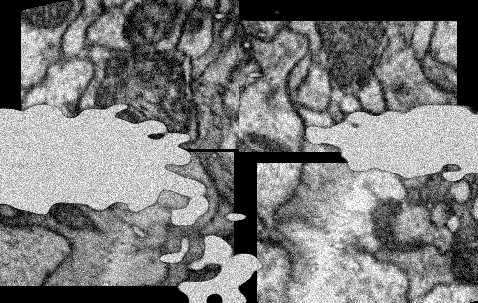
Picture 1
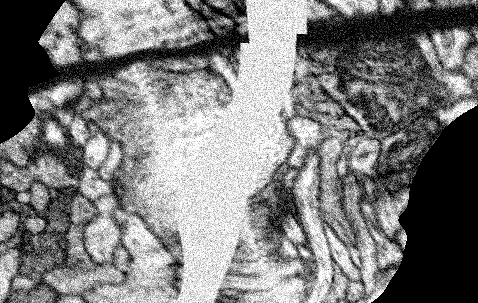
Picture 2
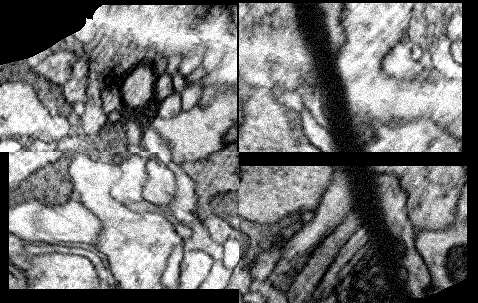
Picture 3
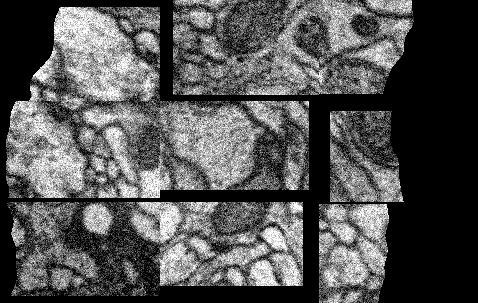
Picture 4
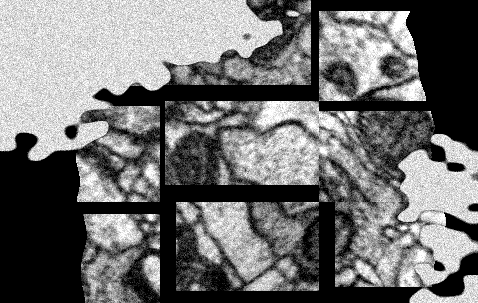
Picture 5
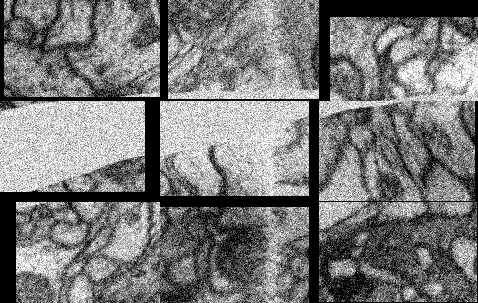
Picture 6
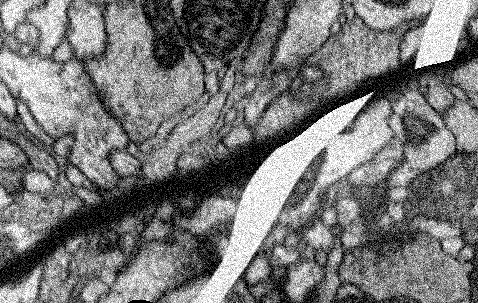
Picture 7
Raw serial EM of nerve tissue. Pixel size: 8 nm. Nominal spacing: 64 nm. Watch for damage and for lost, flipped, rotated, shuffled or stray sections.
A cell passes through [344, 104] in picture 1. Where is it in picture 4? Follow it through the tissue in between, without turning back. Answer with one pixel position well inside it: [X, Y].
[199, 18]

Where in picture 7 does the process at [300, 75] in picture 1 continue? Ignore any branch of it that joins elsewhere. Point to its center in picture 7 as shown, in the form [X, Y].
[125, 165]

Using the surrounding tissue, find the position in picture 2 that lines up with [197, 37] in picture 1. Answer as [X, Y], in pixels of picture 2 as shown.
[365, 161]

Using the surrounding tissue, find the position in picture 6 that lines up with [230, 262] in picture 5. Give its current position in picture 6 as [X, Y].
[358, 213]

